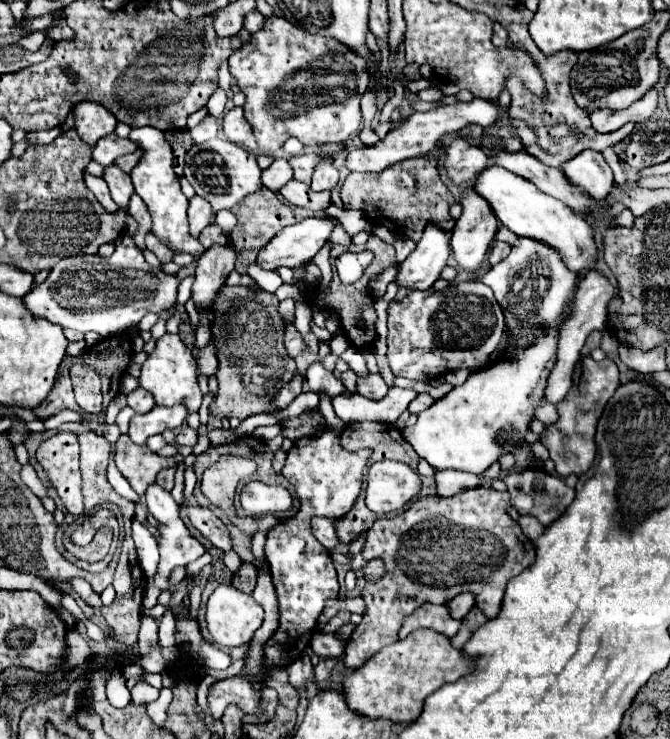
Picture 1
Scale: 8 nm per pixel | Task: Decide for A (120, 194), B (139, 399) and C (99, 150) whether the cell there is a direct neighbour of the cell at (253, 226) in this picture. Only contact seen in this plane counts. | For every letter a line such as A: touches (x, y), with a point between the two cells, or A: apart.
A: apart
B: apart
C: apart

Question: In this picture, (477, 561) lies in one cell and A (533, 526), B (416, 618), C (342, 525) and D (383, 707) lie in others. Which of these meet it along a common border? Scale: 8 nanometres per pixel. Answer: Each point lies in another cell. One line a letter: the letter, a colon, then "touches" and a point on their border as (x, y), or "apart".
A: touches (522, 532)
B: touches (415, 610)
C: touches (370, 526)
D: touches (373, 654)

